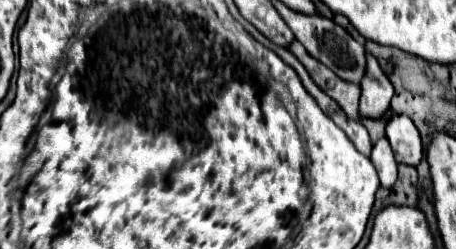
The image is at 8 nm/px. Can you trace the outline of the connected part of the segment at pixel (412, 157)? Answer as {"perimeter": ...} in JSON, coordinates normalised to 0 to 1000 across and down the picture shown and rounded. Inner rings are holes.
{"perimeter":[[[864,462],[846,502],[846,550],[864,598],[873,655],[917,663],[930,631],[930,590],[912,502],[890,462]]]}

